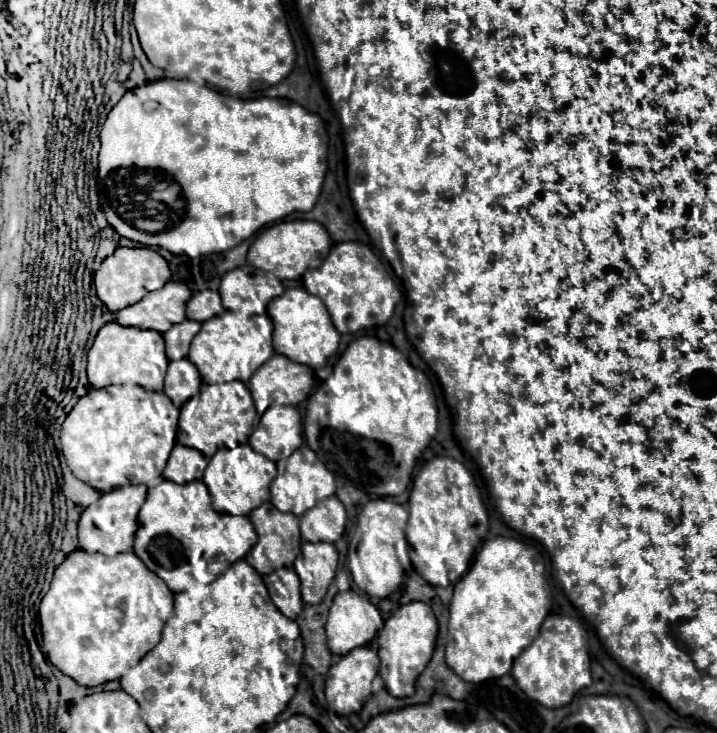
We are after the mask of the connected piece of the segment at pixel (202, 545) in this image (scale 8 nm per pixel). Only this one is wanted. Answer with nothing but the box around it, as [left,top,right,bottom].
[133,480,257,590]

